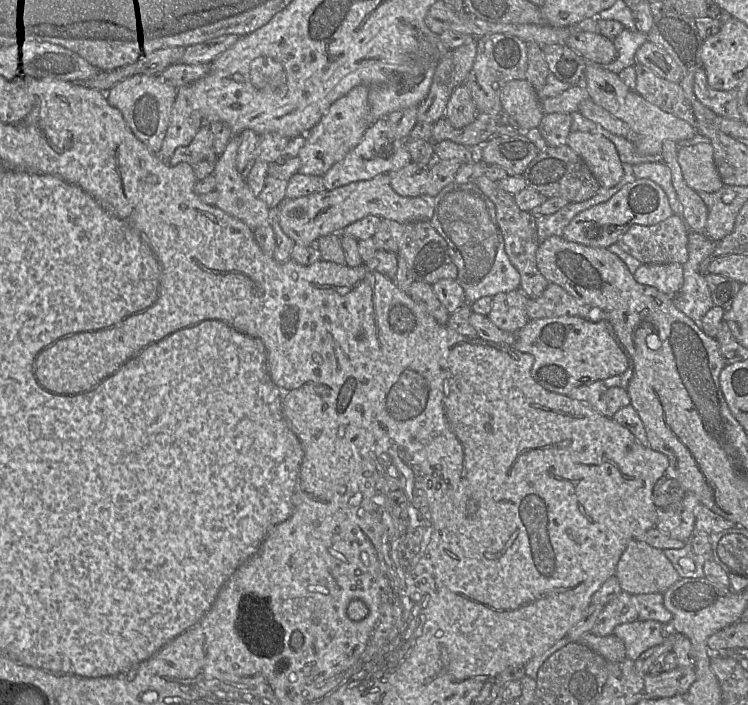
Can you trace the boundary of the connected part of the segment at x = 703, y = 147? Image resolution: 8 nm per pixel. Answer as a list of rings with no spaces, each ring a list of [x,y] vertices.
[[[710,142],[679,149],[677,159],[686,184],[694,191],[713,193],[724,185],[714,164]]]

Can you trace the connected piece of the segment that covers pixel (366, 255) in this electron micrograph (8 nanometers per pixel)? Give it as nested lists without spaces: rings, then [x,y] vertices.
[[[372,238],[358,240],[359,253],[363,264],[394,280],[398,269],[398,254],[377,245]]]

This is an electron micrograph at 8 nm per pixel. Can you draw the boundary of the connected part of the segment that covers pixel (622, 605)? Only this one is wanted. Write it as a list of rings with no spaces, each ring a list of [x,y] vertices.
[[[622,591],[604,606],[590,632],[597,636],[613,634],[616,626],[634,622],[638,620],[638,615],[636,595]]]

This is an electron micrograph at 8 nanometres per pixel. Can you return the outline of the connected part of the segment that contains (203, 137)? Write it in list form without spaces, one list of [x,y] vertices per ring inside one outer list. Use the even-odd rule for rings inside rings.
[[[203,124],[192,142],[187,146],[177,148],[166,162],[171,166],[182,162],[188,163],[196,178],[201,180],[213,173],[218,157],[214,149],[211,129],[208,124]]]

